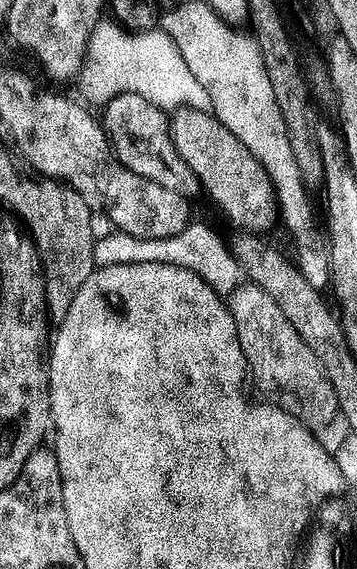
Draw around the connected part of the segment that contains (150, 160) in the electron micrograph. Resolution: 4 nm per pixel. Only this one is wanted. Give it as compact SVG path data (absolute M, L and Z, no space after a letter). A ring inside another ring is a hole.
M123 93L105 105L103 112L103 126L113 153L131 173L139 173L190 201L202 194L199 177L191 173L191 165L179 157L179 149L169 129L170 116L165 111L135 93Z

